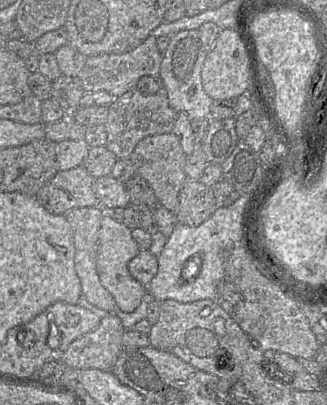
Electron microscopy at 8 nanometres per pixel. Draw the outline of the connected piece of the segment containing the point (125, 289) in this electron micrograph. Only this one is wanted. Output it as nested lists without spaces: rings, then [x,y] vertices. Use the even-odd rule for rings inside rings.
[[[103,216],[98,238],[97,274],[100,283],[112,295],[123,313],[134,312],[147,293],[146,287],[135,280],[128,271],[128,263],[140,251],[131,233],[132,230],[123,223],[115,221],[110,216]]]

